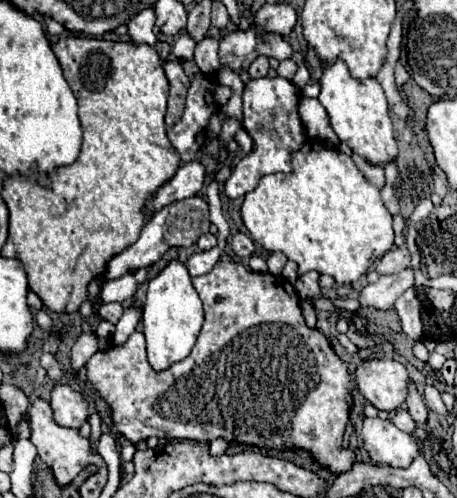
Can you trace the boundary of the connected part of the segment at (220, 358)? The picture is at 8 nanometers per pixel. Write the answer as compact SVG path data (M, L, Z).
M220 260L208 274L196 276L192 282L204 302L206 320L188 358L172 364L172 368L164 372L156 372L146 358L144 334L134 330L124 344L98 350L86 362L86 378L112 410L112 432L124 436L132 444L150 436L164 436L196 442L226 438L228 442L246 442L258 448L280 450L304 448L334 474L350 470L354 452L344 450L340 444L352 406L348 398L350 374L324 334L306 326L300 296L294 286L284 276L252 272L232 260Z

